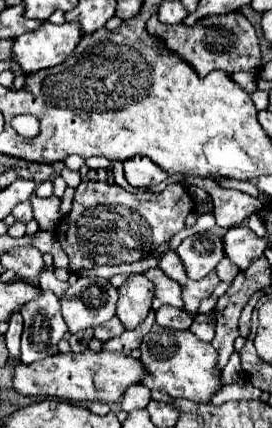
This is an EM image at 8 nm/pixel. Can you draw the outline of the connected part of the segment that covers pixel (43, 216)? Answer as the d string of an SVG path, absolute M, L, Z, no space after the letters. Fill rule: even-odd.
M31 197L33 203L33 211L35 211L35 221L39 223L41 231L53 231L59 225L59 197L49 197L49 199L39 199L39 197Z

